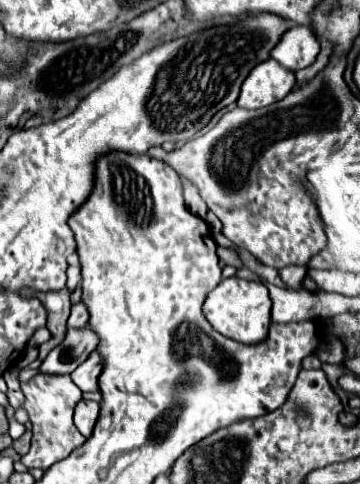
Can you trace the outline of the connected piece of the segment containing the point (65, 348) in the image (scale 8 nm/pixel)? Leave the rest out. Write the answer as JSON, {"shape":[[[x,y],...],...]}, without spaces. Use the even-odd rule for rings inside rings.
{"shape":[[[67,330],[65,340],[43,360],[41,374],[71,374],[95,350],[99,338],[93,330]]]}

